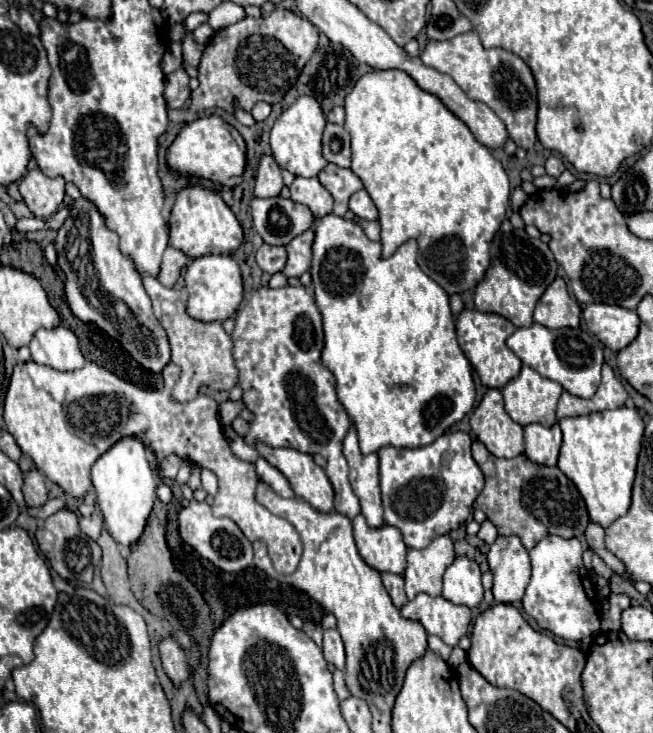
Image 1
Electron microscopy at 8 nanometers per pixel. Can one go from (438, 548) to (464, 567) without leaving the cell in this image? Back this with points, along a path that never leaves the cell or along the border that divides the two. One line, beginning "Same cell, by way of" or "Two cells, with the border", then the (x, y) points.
Two cells, with the border (441, 595), (443, 575), (448, 566), (457, 557)

